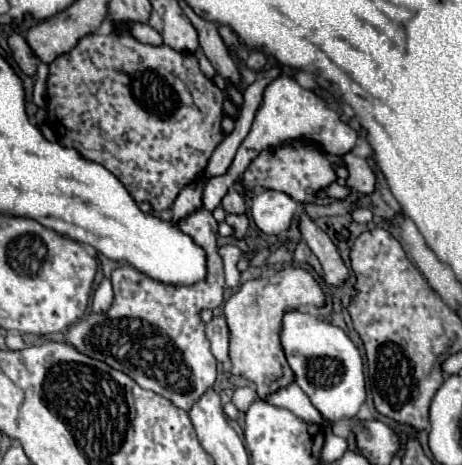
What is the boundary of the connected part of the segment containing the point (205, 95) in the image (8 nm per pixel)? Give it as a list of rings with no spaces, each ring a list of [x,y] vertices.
[[[98,32],[88,34],[84,40],[78,42],[76,48],[72,48],[68,54],[58,56],[48,70],[48,92],[46,92],[46,108],[50,110],[50,126],[56,128],[56,138],[62,146],[66,148],[76,148],[82,158],[92,160],[96,164],[102,164],[106,170],[110,170],[130,192],[130,196],[134,198],[136,204],[140,202],[148,202],[154,210],[154,214],[162,214],[166,210],[170,210],[174,198],[178,196],[180,188],[202,178],[206,164],[212,156],[212,152],[216,150],[216,146],[222,142],[224,134],[220,130],[220,118],[222,118],[222,104],[224,104],[224,94],[222,90],[202,74],[198,60],[194,54],[180,54],[174,52],[170,46],[150,46],[150,44],[142,44],[138,42],[134,36],[116,36],[116,34],[108,34],[102,36]]]

